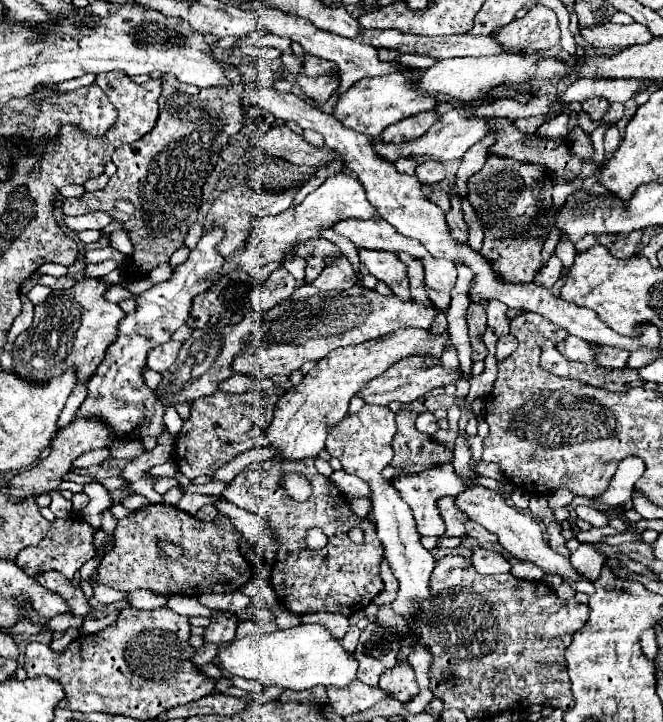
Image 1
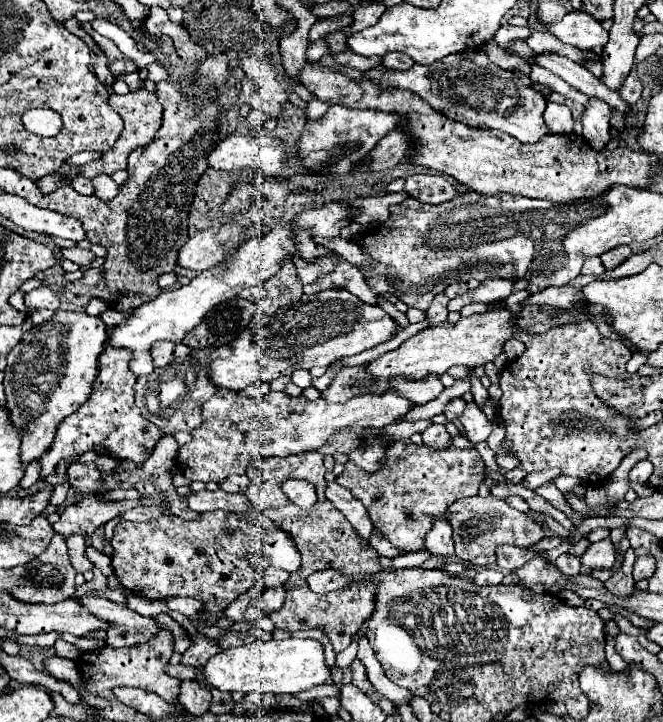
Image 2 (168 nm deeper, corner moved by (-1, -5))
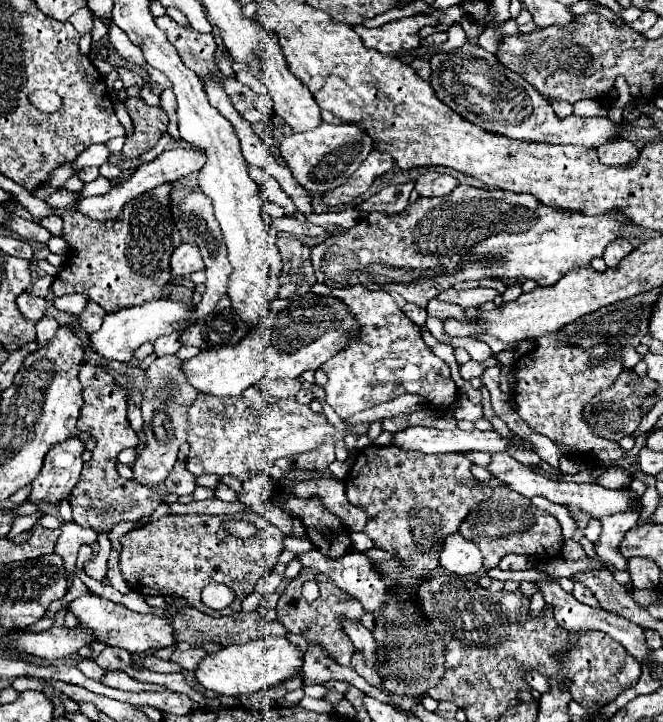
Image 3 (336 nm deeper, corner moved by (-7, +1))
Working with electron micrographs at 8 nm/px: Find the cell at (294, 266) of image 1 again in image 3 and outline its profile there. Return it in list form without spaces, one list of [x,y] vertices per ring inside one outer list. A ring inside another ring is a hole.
[[[457,185],[453,189],[453,193],[449,193],[445,199],[427,199],[427,197],[419,197],[417,201],[409,203],[405,211],[395,213],[395,215],[387,215],[387,213],[369,213],[367,217],[363,217],[355,227],[347,229],[345,235],[341,235],[341,239],[325,239],[317,245],[311,247],[311,261],[315,267],[315,277],[319,283],[331,285],[331,287],[343,287],[343,285],[353,285],[353,283],[363,283],[369,289],[381,289],[381,291],[397,291],[405,301],[415,303],[419,307],[425,307],[431,299],[435,299],[437,293],[453,287],[455,283],[461,281],[471,281],[471,279],[483,279],[483,277],[515,277],[515,279],[533,279],[539,287],[545,285],[553,285],[557,283],[557,279],[561,279],[567,271],[577,269],[577,267],[591,267],[591,261],[595,257],[603,257],[603,251],[609,243],[613,243],[619,233],[631,225],[629,219],[625,219],[623,211],[607,211],[603,215],[585,215],[581,211],[571,211],[571,209],[559,209],[559,207],[549,207],[543,205],[541,201],[533,199],[533,195],[529,193],[513,193],[513,191],[503,191],[503,189],[477,189],[477,187],[469,187],[469,185]]]

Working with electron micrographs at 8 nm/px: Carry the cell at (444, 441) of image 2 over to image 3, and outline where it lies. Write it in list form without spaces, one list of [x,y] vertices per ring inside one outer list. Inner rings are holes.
[[[407,427],[393,437],[393,445],[423,453],[467,453],[467,451],[505,451],[509,441],[495,431],[439,431],[431,427]]]

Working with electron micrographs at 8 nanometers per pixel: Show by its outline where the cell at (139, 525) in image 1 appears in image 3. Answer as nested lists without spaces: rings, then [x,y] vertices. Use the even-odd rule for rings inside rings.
[[[243,511],[235,517],[265,527],[261,527],[249,539],[235,539],[223,529],[223,521],[227,519],[227,515],[165,515],[159,521],[147,523],[139,529],[121,535],[121,575],[135,593],[183,597],[189,607],[195,607],[213,617],[233,615],[241,611],[243,597],[253,591],[253,585],[259,577],[267,575],[275,567],[277,557],[283,551],[285,533],[275,525],[267,523],[255,511]],[[213,581],[223,583],[235,591],[235,601],[223,611],[213,611],[201,601],[201,589]]]

